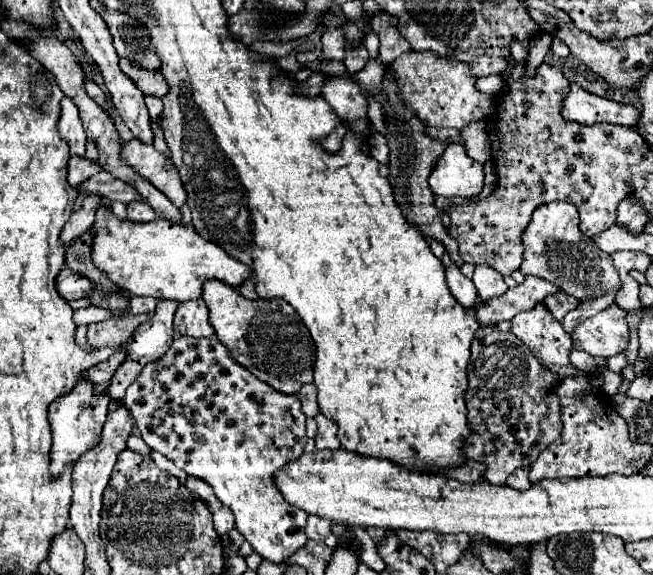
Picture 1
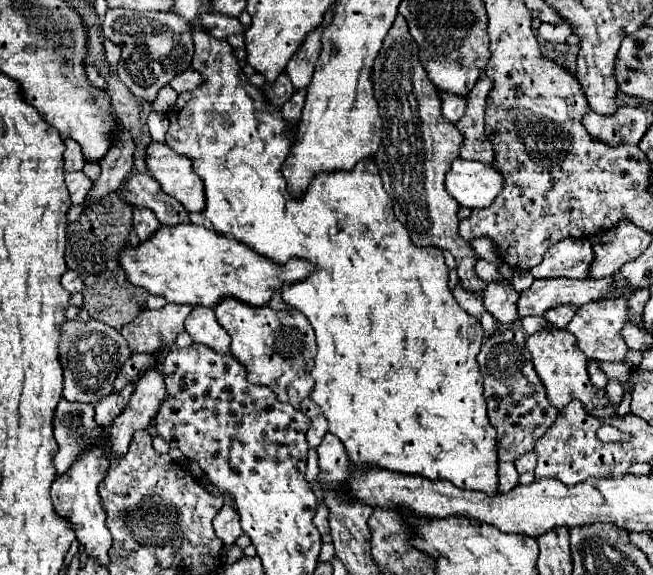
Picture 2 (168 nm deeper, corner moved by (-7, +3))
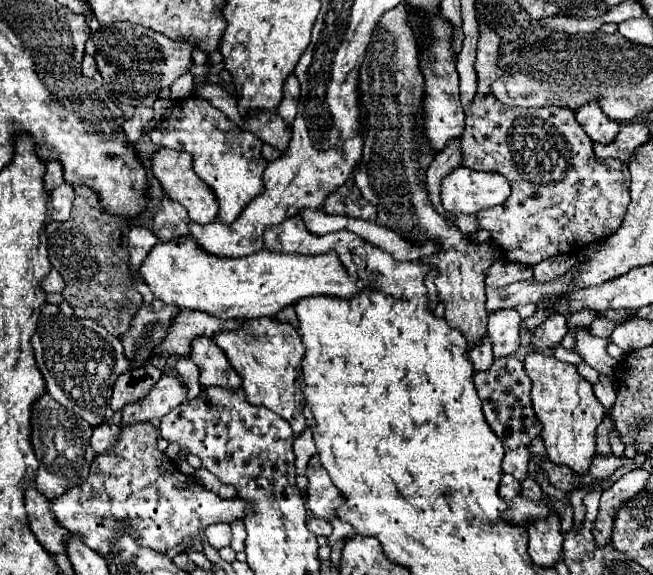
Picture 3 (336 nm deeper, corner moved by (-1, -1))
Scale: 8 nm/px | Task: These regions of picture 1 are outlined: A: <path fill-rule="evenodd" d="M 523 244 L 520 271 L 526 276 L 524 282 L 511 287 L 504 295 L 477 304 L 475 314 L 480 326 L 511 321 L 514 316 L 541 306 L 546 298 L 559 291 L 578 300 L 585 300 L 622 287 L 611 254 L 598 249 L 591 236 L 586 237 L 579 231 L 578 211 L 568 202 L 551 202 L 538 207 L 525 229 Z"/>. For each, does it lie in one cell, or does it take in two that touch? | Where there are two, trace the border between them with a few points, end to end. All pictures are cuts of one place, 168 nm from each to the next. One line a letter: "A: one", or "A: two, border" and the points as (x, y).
A: two, border (526, 276), (541, 277), (552, 282), (561, 290)

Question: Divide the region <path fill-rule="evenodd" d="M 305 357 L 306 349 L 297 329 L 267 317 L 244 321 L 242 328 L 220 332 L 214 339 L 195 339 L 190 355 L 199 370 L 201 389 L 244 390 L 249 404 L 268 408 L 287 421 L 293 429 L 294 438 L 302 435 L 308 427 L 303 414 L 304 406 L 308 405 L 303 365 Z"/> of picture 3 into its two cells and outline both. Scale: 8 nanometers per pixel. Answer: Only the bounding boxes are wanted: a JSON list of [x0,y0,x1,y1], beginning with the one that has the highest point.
[[214,318,308,438],[191,337,242,389]]

